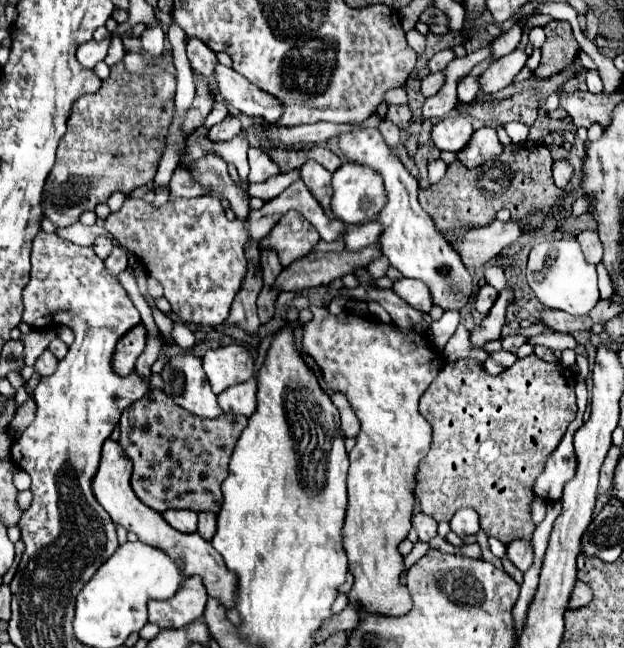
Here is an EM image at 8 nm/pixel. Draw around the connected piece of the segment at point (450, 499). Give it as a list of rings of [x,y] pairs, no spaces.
[[[528,355],[524,359],[518,359],[512,367],[508,367],[502,375],[490,375],[484,371],[482,363],[474,361],[474,359],[460,359],[454,363],[446,363],[444,371],[438,375],[438,379],[432,381],[432,385],[426,389],[426,393],[420,397],[420,413],[424,415],[424,419],[432,425],[432,445],[428,455],[420,461],[418,473],[416,473],[416,485],[414,485],[414,497],[420,501],[420,509],[422,513],[434,517],[436,521],[450,521],[454,511],[458,507],[472,507],[476,509],[476,513],[480,515],[480,527],[488,537],[496,537],[500,539],[504,545],[508,545],[514,539],[530,539],[532,531],[534,531],[534,523],[530,519],[530,503],[534,499],[534,481],[536,477],[542,473],[544,469],[544,461],[546,457],[556,449],[556,445],[560,443],[560,439],[564,437],[568,425],[574,421],[574,413],[576,413],[576,397],[572,395],[572,385],[576,383],[576,375],[566,369],[564,365],[558,363],[546,363],[542,359],[538,359],[536,355]]]

